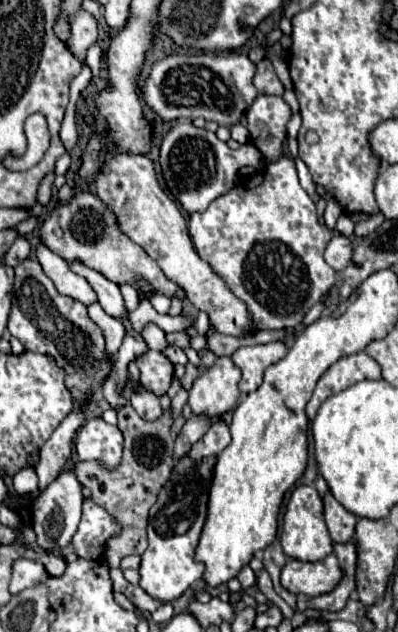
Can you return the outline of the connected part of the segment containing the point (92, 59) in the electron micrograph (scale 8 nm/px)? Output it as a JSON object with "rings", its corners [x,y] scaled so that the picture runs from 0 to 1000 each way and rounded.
{"rings":[[[249,68],[229,71],[224,81],[219,81],[219,103],[234,109],[234,119],[249,116],[249,106],[254,106],[254,90],[259,90],[259,81],[249,74]]]}

